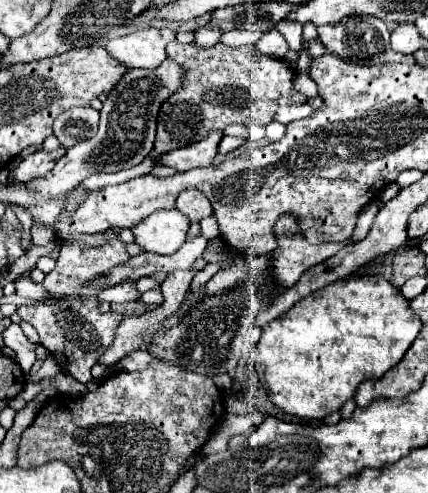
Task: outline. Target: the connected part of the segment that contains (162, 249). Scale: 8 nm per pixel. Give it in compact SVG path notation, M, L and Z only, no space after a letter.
M168 209L156 211L142 219L138 225L132 227L132 233L134 243L138 243L142 251L156 255L172 255L186 241L188 227L190 221L178 209Z

